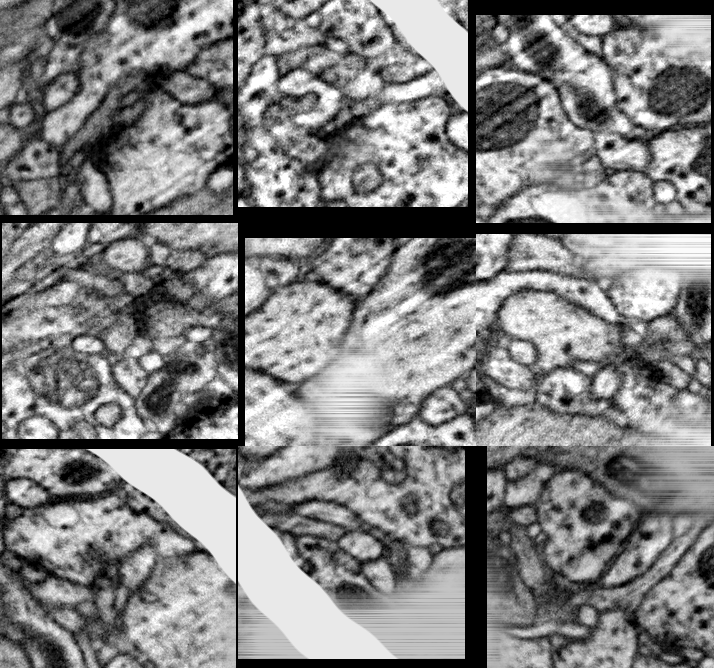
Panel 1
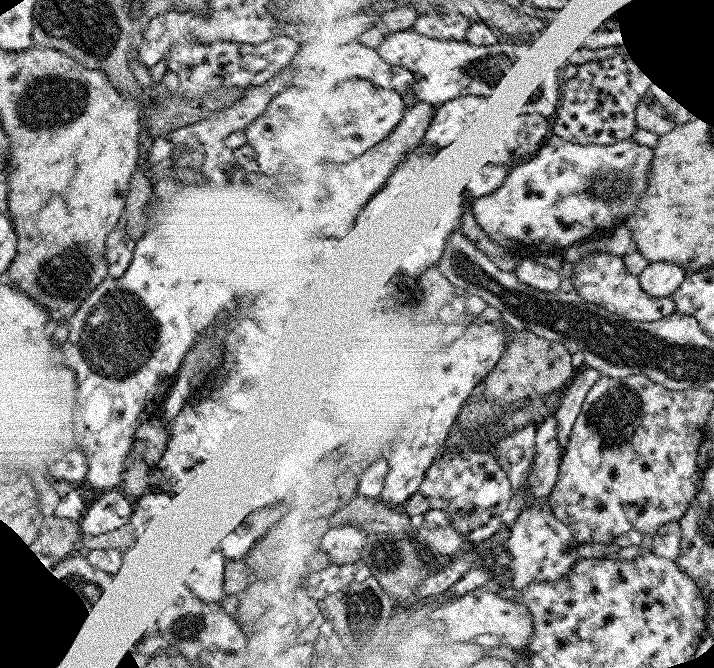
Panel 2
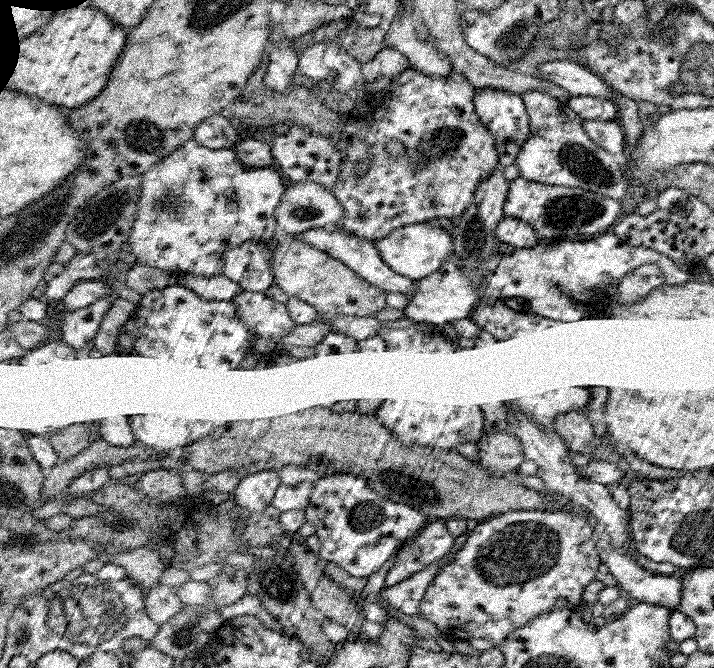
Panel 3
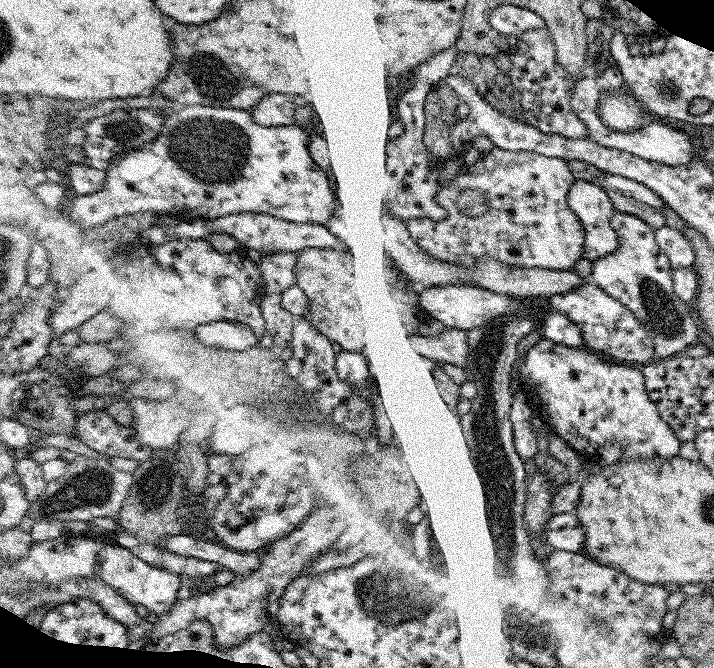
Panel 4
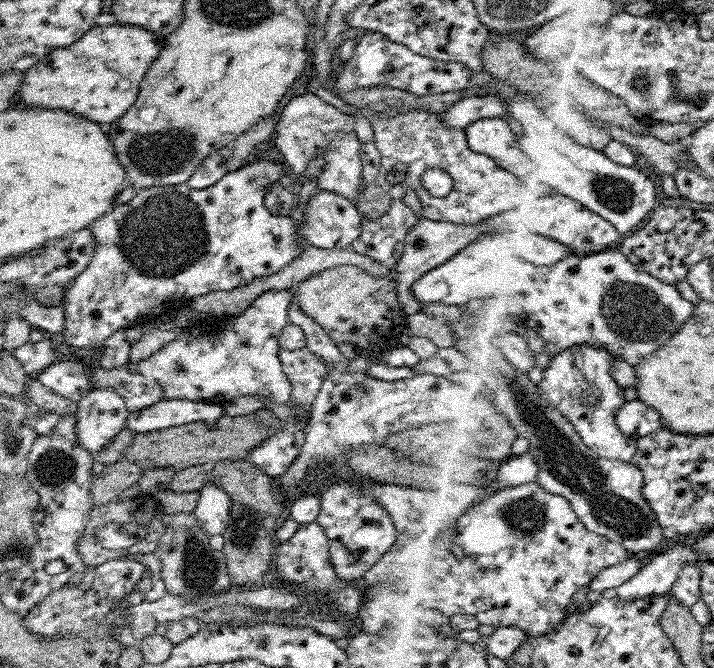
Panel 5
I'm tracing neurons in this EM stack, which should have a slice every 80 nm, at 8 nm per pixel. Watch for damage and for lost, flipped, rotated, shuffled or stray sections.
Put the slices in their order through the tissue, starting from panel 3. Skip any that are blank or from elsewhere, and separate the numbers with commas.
3, 1, 4, 2, 5

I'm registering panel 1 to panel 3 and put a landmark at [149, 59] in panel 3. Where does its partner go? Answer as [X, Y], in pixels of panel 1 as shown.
[371, 334]

